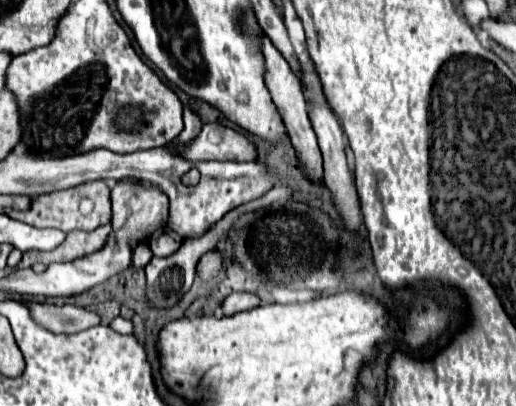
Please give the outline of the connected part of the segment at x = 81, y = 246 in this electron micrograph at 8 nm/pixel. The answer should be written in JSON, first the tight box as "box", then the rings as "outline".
{"box":[18,224,110,268],"outline":[[[106,224],[98,230],[92,230],[92,232],[72,230],[70,234],[66,234],[66,242],[62,242],[62,246],[58,246],[52,252],[38,252],[38,250],[24,252],[24,258],[18,264],[18,268],[30,268],[34,262],[42,262],[42,264],[70,262],[74,258],[86,256],[86,254],[90,254],[90,250],[100,250],[104,246],[108,234],[110,234],[110,224]]]}

